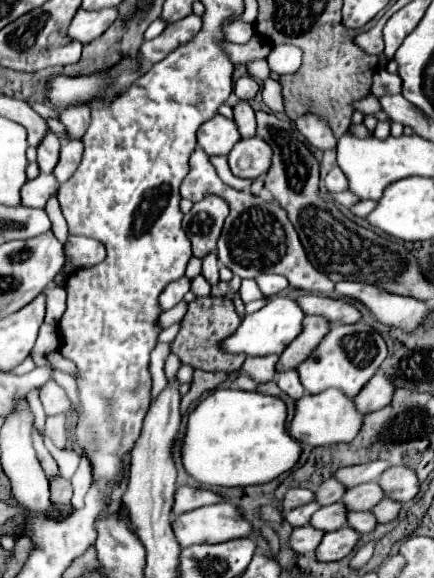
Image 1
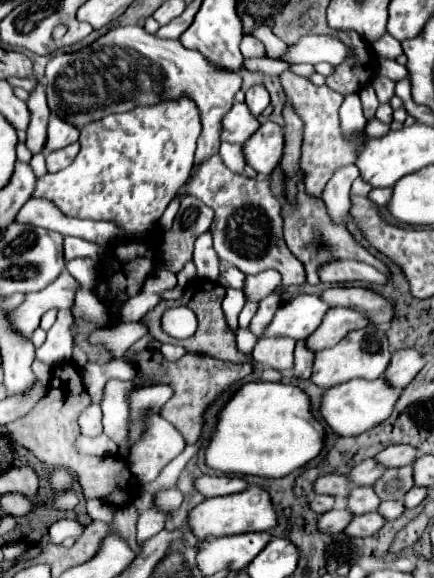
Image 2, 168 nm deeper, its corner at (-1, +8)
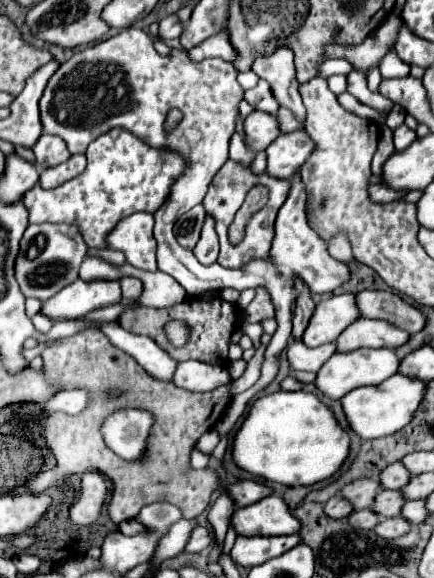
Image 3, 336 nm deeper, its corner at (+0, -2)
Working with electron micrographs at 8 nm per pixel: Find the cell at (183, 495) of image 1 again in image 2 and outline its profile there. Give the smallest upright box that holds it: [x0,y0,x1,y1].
[194,476,246,498]

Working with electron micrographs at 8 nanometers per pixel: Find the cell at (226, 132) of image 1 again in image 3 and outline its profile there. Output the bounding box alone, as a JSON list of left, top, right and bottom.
[245,110,281,152]

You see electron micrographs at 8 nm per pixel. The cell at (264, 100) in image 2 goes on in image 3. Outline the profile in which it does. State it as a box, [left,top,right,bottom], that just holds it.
[243,80,279,114]

